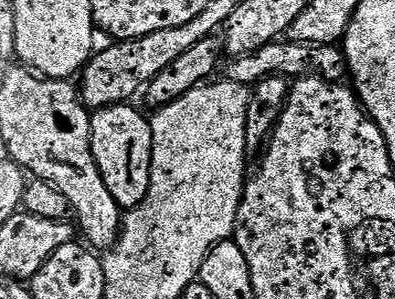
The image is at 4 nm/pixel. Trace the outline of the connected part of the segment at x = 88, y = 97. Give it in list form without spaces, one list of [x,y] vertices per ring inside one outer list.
[[[193,19],[183,26],[155,31],[139,39],[118,41],[103,52],[98,51],[85,65],[81,74],[83,80],[81,84],[79,83],[79,95],[83,105],[96,110],[130,101],[130,97],[137,90],[139,92],[144,89],[160,70],[166,69],[184,51],[203,40],[201,28],[197,28],[197,22]]]

